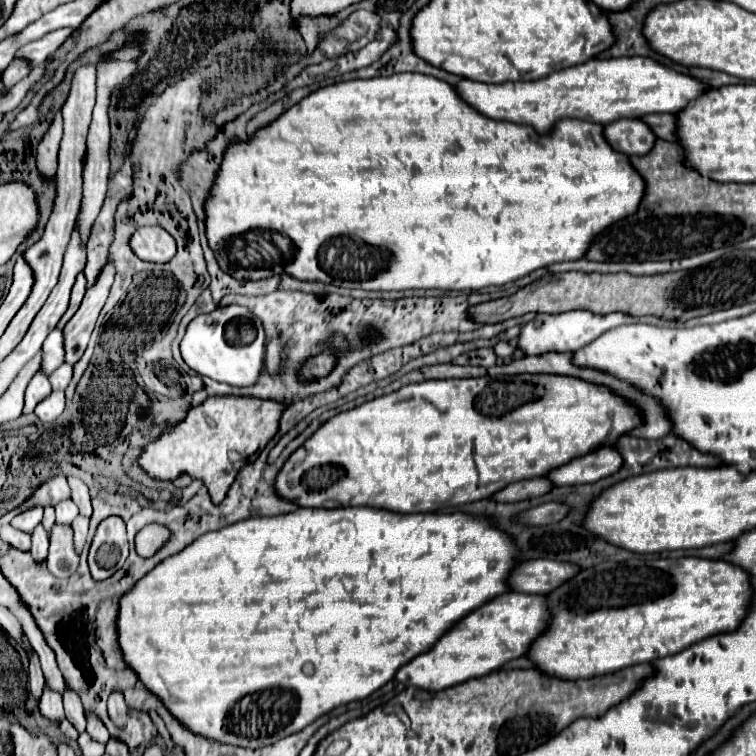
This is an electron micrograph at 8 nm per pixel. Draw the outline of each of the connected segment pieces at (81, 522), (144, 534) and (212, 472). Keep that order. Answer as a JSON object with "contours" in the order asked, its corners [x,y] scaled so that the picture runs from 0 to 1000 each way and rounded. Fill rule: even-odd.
{"contours":[[[[103,681],[95,692],[95,702],[98,702],[98,729],[106,734],[108,724],[114,718],[114,705],[116,705],[116,687]]],[[[196,694],[196,697],[190,697],[190,700],[183,705],[183,710],[177,713],[177,718],[180,718],[180,731],[183,731],[185,737],[190,737],[190,739],[206,734],[206,731],[220,721],[220,716],[225,713],[225,708],[228,708],[228,705],[225,705],[222,697],[217,697],[217,694]]],[[[275,525],[267,536],[254,538],[243,557],[220,565],[209,581],[198,583],[180,612],[209,636],[233,636],[241,626],[265,634],[288,668],[299,657],[312,626],[341,604],[365,575],[373,541],[376,536],[365,530],[333,525]]]]}

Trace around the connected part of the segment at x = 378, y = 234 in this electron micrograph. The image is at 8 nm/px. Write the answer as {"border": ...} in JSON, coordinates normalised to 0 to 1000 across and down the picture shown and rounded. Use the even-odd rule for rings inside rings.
{"border":[[[524,97],[516,102],[455,107],[426,115],[373,149],[360,165],[344,171],[328,189],[307,194],[310,197],[296,202],[296,218],[291,221],[286,250],[280,250],[280,266],[275,266],[275,321],[291,353],[312,369],[349,369],[365,361],[381,361],[402,372],[426,372],[487,385],[630,385],[648,377],[669,377],[709,356],[770,343],[783,319],[804,298],[841,282],[854,250],[847,229],[836,224],[831,205],[810,197],[799,184],[796,165],[749,155],[741,157],[728,176],[714,179],[701,165],[640,155],[606,126],[603,115],[561,97]],[[373,311],[381,313],[386,324],[373,324]]]}

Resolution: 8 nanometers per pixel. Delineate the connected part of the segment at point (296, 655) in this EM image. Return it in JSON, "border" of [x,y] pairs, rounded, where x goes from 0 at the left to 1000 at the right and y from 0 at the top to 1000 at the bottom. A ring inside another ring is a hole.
{"border":[[[397,671],[389,679],[376,679],[370,684],[323,687],[286,705],[272,705],[265,716],[257,716],[249,726],[243,726],[243,731],[222,737],[222,742],[214,742],[206,753],[201,753],[201,758],[196,758],[196,763],[188,763],[175,784],[167,784],[159,792],[159,856],[164,861],[164,872],[180,885],[180,890],[185,890],[190,906],[196,906],[196,911],[201,911],[201,917],[222,933],[222,940],[230,948],[238,948],[251,967],[304,985],[344,991],[402,964],[442,935],[492,919],[497,911],[521,898],[532,880],[545,874],[550,866],[569,861],[577,848],[619,811],[635,806],[635,800],[651,795],[653,790],[677,782],[672,766],[688,747],[688,731],[683,724],[683,713],[669,702],[661,702],[651,684],[622,681],[614,676],[537,681],[497,671]],[[405,877],[415,882],[413,893],[402,890]]]}

